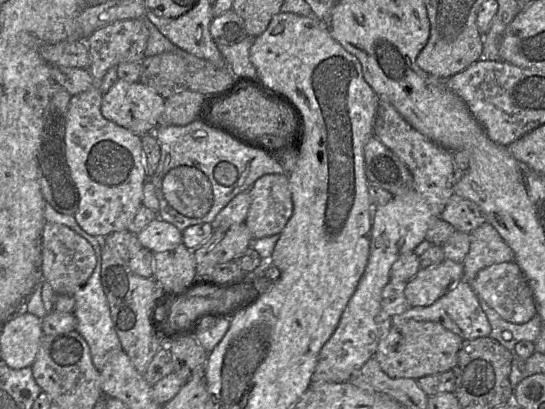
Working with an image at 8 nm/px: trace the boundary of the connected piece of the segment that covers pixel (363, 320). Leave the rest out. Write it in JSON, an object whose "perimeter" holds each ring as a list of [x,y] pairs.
{"perimeter":[[[380,98],[373,128],[374,135],[389,148],[409,169],[413,177],[412,189],[403,195],[393,196],[385,205],[374,207],[372,228],[370,233],[370,254],[365,271],[358,286],[350,298],[340,322],[334,333],[322,347],[312,381],[342,383],[349,381],[352,375],[360,372],[361,367],[374,357],[379,342],[392,326],[392,317],[381,306],[383,288],[390,282],[392,265],[404,254],[413,252],[425,240],[429,225],[447,205],[454,195],[454,187],[469,166],[469,153],[466,150],[453,151],[447,149],[414,129],[387,100]]]}

